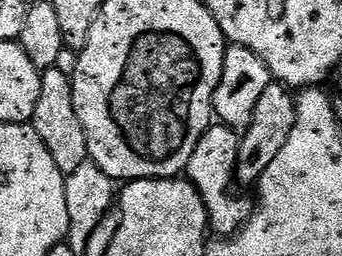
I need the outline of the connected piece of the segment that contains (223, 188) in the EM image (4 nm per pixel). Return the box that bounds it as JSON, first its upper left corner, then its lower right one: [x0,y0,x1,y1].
[186,124,254,236]

